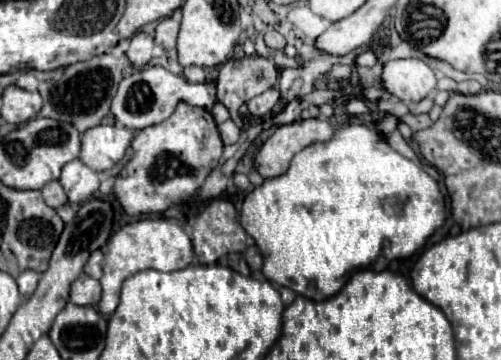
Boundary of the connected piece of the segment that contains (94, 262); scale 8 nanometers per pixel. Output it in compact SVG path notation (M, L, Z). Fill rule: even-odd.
M96 250L96 252L88 258L88 262L86 262L86 266L84 266L84 272L86 272L88 276L92 276L92 278L100 278L100 276L102 276L102 252L100 252L100 250Z

